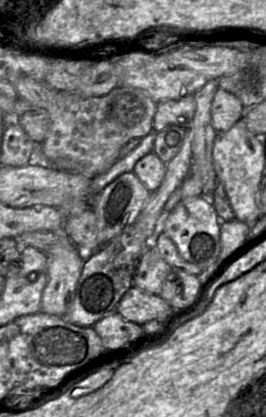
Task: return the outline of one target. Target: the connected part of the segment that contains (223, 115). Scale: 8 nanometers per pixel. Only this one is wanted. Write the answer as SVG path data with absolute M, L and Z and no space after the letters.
M219 87L211 105L212 126L217 132L225 132L236 124L246 111L234 94Z

